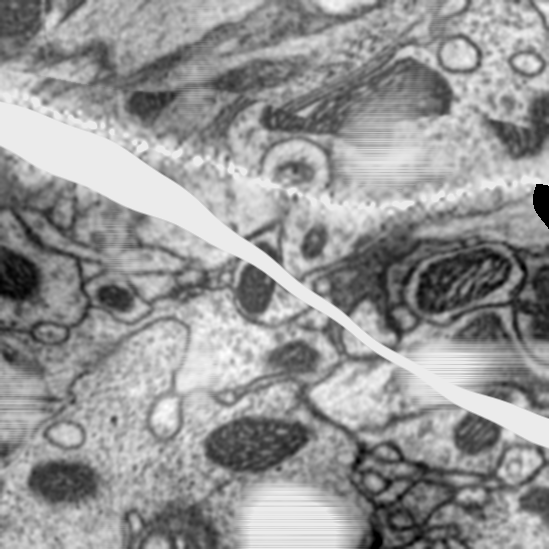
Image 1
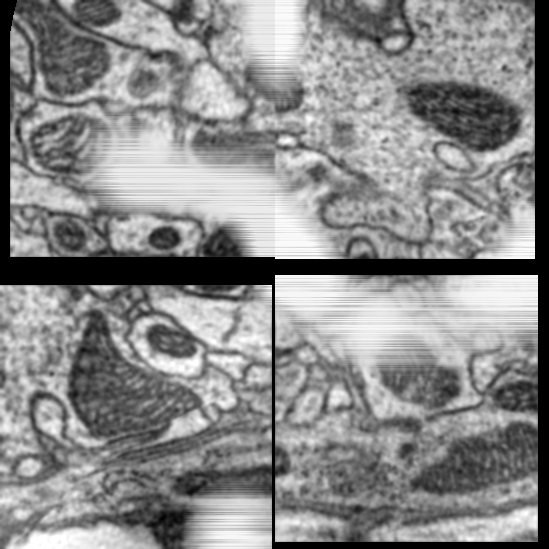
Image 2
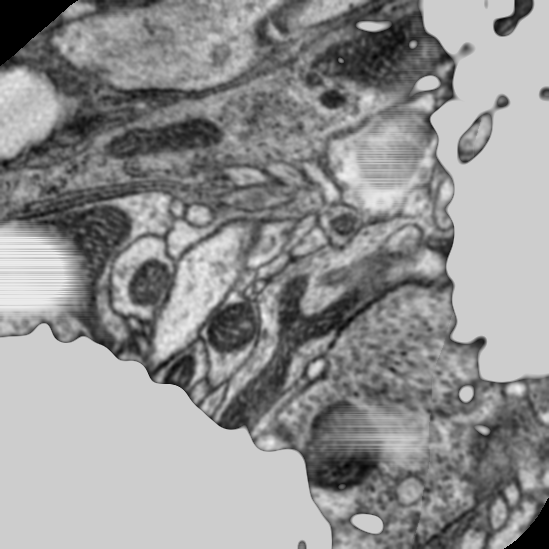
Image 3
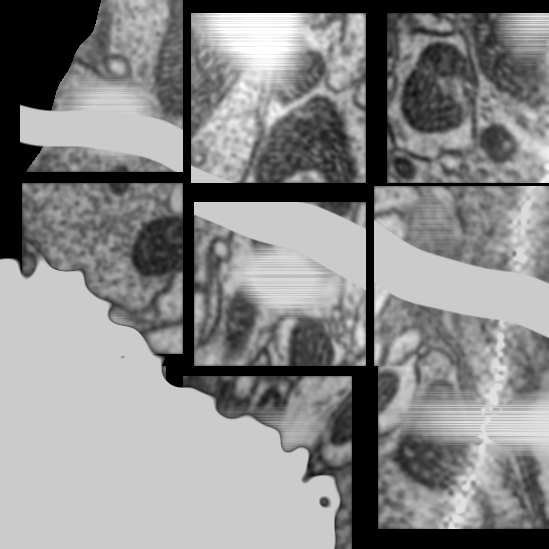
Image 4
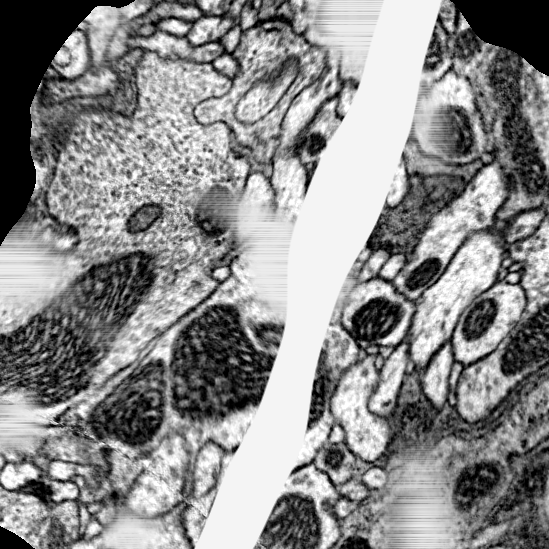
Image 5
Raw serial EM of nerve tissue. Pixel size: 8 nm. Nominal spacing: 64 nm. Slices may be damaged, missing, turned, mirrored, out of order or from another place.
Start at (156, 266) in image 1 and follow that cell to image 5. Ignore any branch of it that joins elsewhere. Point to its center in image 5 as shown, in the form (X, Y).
(392, 372)

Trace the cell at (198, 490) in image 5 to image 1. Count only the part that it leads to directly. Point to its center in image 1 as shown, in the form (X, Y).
(50, 333)

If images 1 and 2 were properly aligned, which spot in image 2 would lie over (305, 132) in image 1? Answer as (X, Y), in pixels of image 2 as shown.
(154, 374)

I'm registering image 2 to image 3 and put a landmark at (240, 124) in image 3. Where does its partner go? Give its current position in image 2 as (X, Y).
(308, 459)

